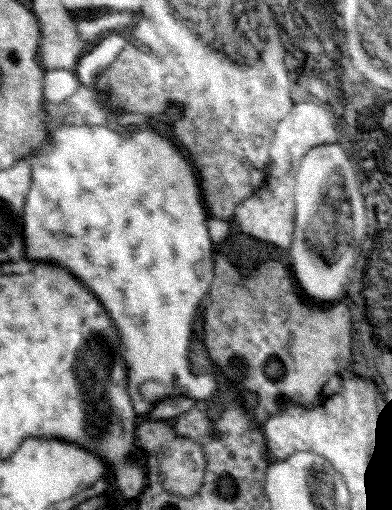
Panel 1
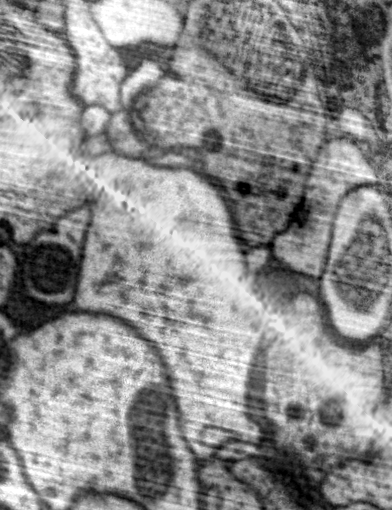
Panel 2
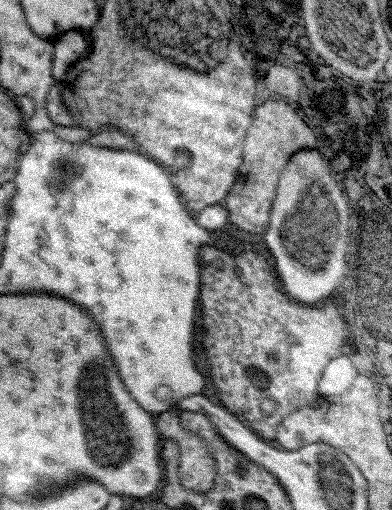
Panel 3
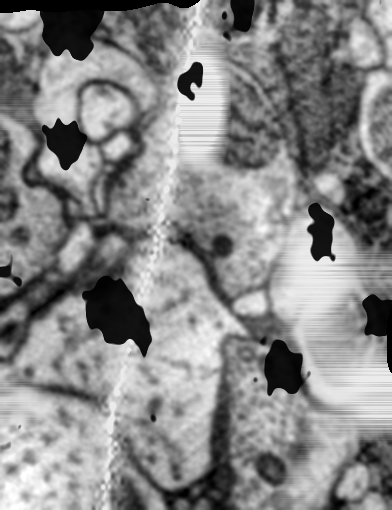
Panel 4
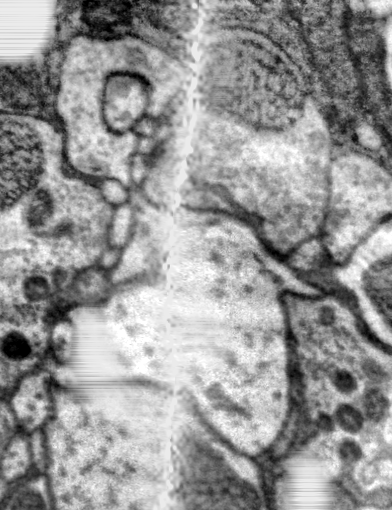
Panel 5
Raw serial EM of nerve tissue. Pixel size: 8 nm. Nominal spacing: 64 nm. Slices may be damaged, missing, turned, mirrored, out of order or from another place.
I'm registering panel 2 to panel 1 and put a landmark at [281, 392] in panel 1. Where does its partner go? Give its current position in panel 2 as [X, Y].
[337, 438]

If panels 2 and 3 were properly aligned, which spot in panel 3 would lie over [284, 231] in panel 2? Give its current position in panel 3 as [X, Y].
[229, 193]

